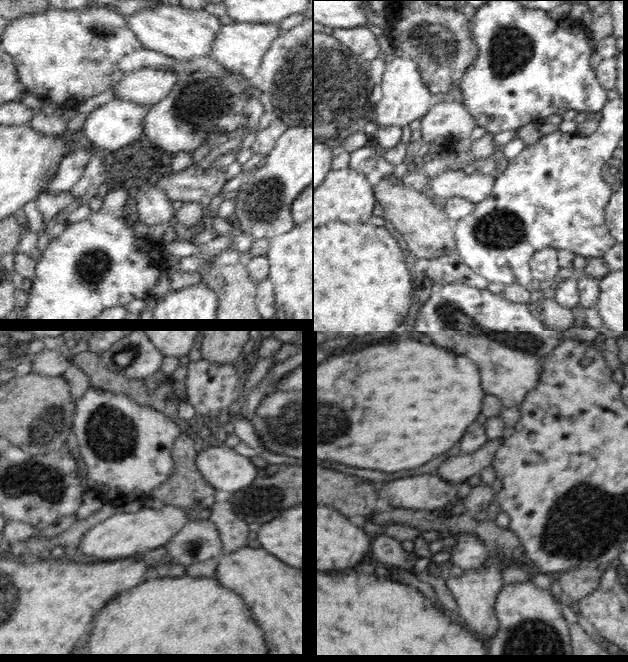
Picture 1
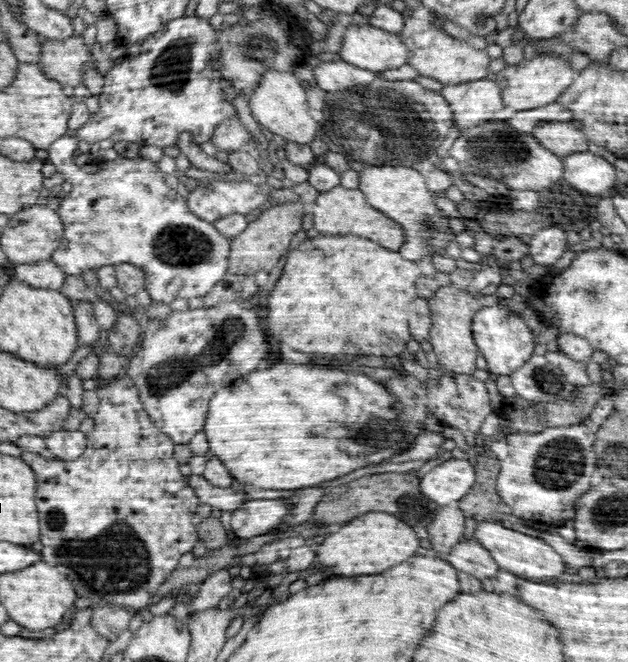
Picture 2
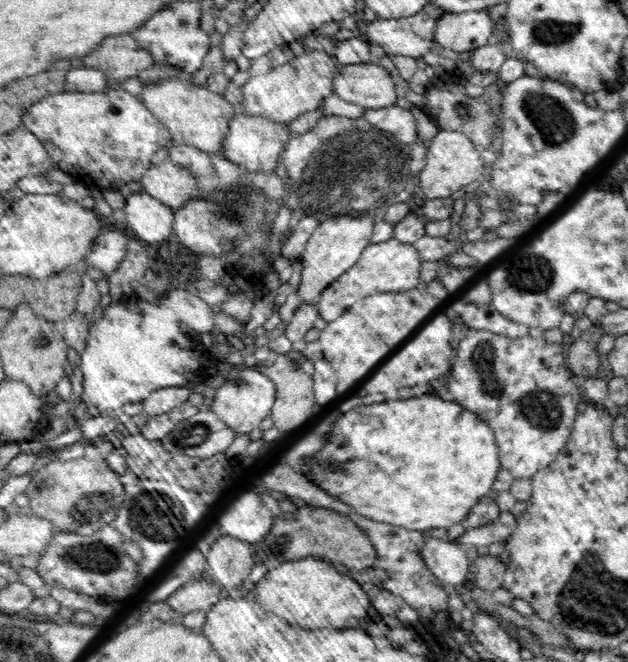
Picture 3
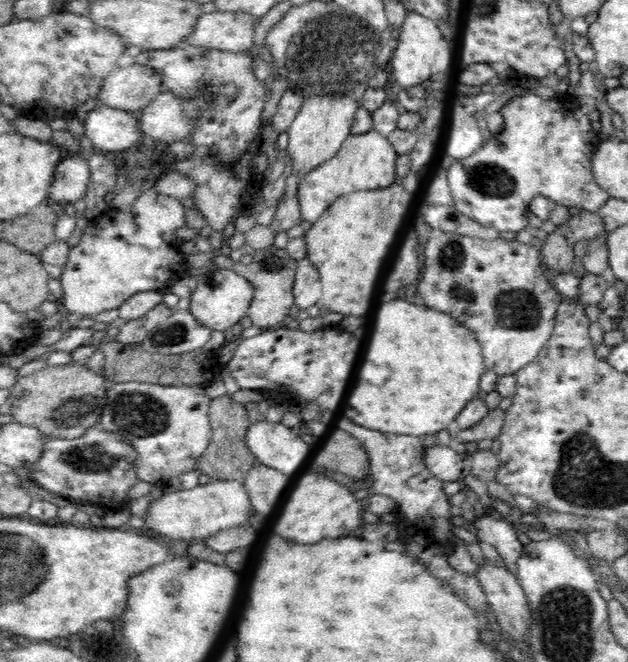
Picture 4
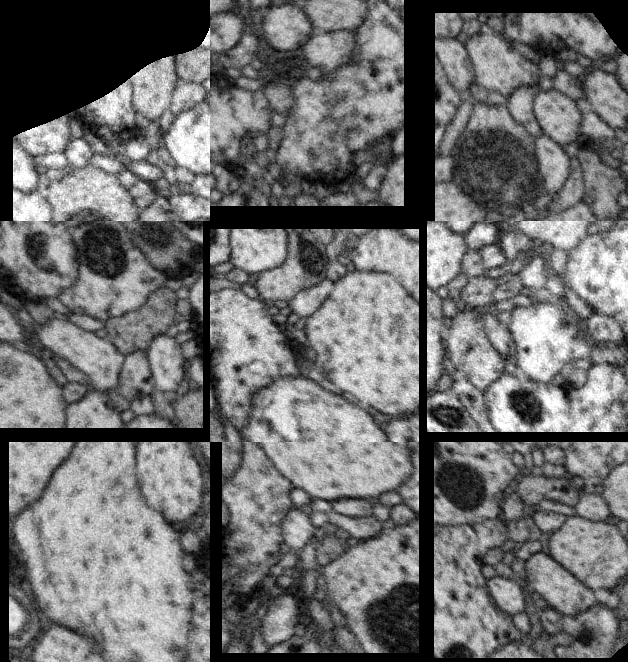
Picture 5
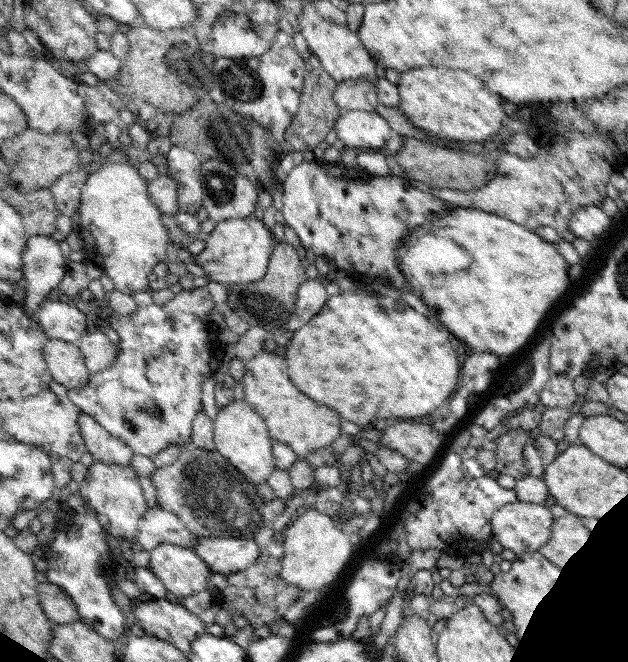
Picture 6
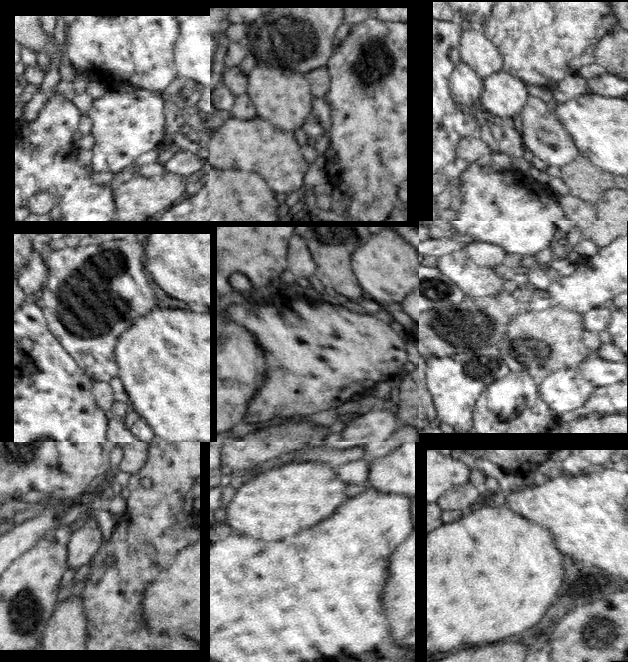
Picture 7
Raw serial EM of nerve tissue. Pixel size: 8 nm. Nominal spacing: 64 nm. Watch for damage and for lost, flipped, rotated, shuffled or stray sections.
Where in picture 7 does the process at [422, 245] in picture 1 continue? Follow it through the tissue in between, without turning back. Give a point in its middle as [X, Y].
[133, 200]

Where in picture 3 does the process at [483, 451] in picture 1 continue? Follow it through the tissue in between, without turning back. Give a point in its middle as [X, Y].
[501, 531]

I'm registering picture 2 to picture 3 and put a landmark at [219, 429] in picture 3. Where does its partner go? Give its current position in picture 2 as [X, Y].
[521, 371]

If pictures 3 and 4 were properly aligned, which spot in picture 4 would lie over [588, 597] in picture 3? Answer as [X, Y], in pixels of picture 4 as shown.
[581, 480]

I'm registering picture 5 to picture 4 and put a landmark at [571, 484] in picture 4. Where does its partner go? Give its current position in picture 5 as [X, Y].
[378, 616]

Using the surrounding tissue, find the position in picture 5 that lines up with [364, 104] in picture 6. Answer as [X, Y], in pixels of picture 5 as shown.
[148, 376]

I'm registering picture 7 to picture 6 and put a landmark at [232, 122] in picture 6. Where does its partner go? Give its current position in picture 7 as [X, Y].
[469, 338]

